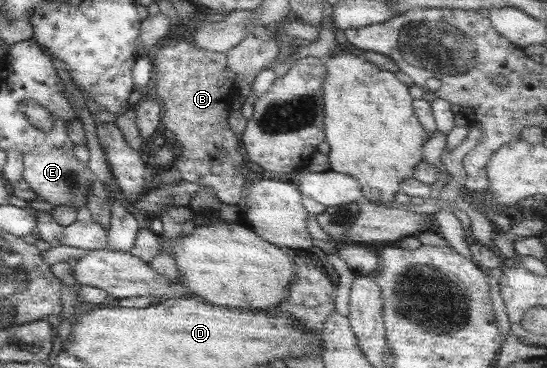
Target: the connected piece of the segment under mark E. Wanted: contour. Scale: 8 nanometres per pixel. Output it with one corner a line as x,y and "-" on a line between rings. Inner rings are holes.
50,149
50,151
28,151
22,155
22,180
26,183
28,188
35,194
36,199
46,203
50,203
54,207
65,205
69,209
78,211
80,207
85,207
90,183
95,180
92,172
86,167
79,164
71,149
64,151
64,149

